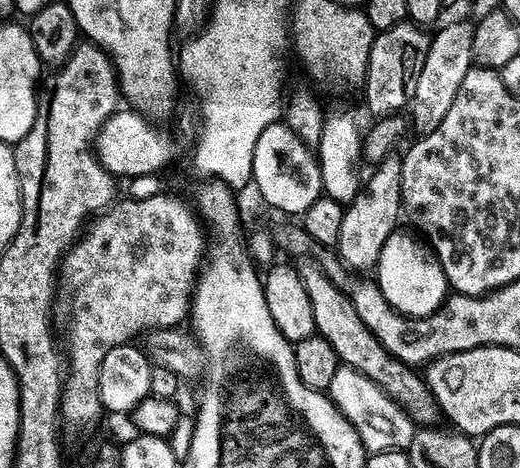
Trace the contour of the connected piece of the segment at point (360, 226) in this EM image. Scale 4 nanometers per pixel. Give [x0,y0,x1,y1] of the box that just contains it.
[335,156,404,273]

